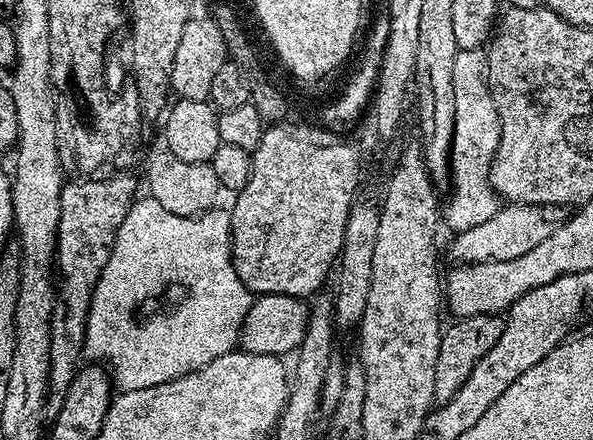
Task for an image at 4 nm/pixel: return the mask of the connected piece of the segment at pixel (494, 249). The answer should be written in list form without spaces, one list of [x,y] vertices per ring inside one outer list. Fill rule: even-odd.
[[[504,204],[495,210],[493,216],[485,219],[477,227],[460,229],[451,241],[451,257],[455,263],[470,263],[473,261],[504,261],[517,259],[525,255],[525,251],[533,251],[553,231],[557,225],[562,225],[569,216],[568,210],[561,205],[516,205]]]

